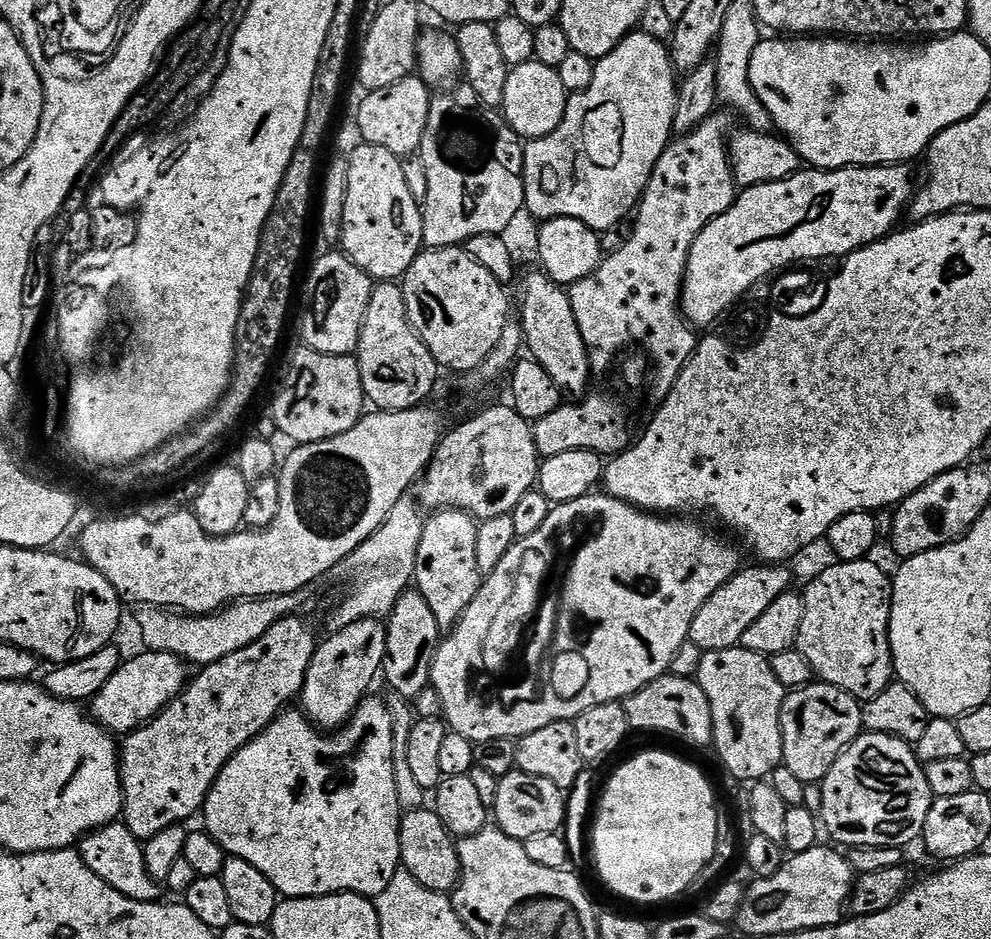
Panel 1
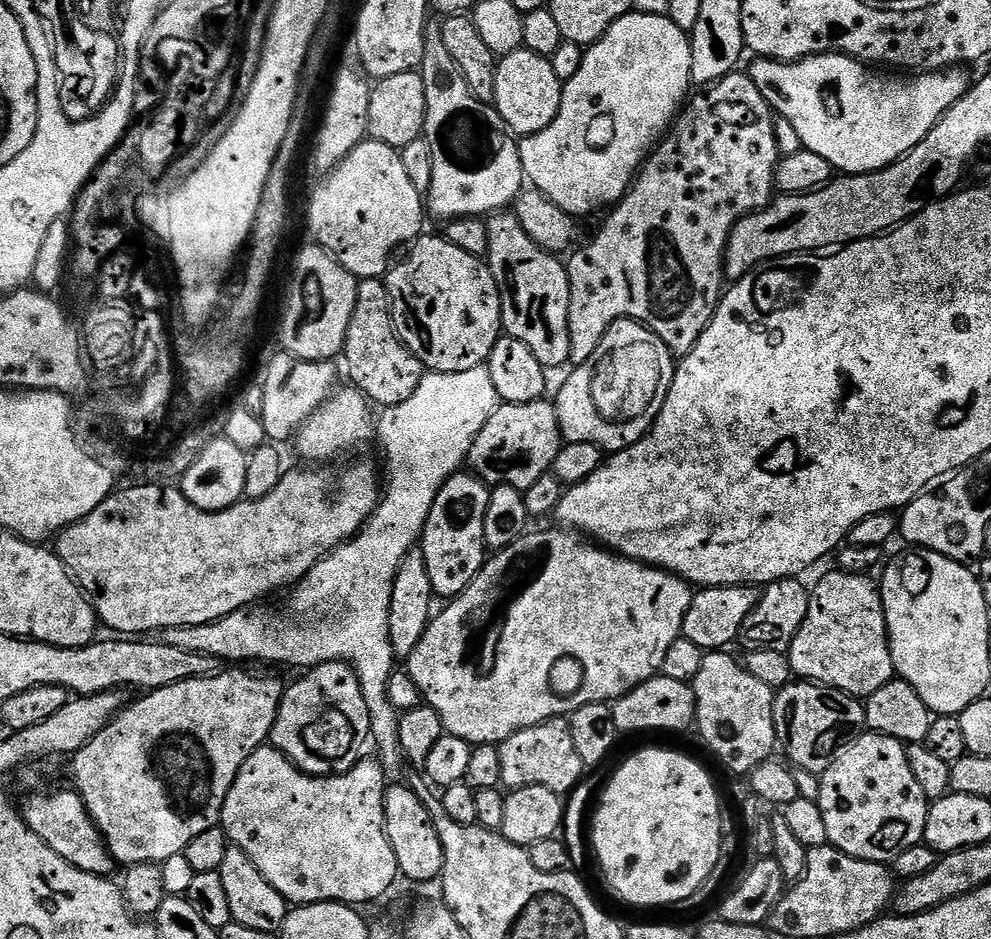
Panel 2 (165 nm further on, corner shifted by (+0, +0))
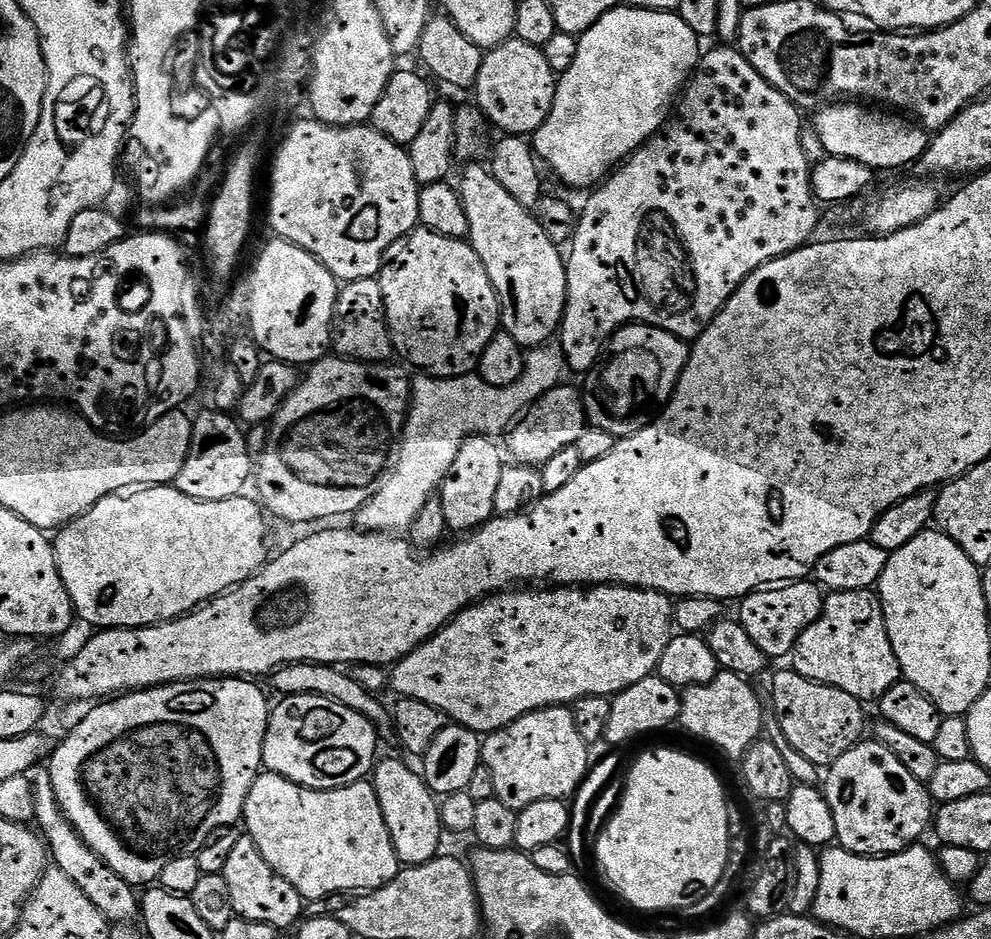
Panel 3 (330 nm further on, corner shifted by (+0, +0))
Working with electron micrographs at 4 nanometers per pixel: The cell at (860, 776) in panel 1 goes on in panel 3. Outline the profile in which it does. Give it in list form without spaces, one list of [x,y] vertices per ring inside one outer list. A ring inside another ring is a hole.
[[[868,738],[855,744],[842,758],[838,758],[827,769],[828,781],[823,781],[824,797],[834,810],[834,826],[839,847],[848,852],[857,852],[859,856],[891,856],[911,848],[924,831],[929,831],[934,820],[934,801],[928,794],[927,787],[890,750],[875,738]]]

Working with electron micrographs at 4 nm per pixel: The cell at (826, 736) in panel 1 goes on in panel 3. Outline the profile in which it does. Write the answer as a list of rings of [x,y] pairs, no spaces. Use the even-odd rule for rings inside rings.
[[[791,670],[780,672],[773,678],[770,708],[790,746],[817,766],[830,766],[835,760],[842,758],[846,750],[861,743],[865,735],[865,705],[861,701],[846,694],[846,690],[807,680]]]

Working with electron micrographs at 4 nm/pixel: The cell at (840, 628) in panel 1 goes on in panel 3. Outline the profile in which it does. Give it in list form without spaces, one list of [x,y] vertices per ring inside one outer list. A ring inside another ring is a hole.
[[[871,588],[829,591],[822,614],[798,638],[790,653],[791,660],[791,671],[802,678],[846,690],[846,694],[861,702],[879,701],[890,686],[902,679],[894,646],[890,646],[879,595]]]

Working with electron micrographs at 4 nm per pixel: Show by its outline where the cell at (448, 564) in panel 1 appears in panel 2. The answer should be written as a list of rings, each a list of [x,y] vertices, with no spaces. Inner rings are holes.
[[[468,470],[451,476],[442,486],[438,498],[434,498],[434,506],[430,510],[430,518],[426,518],[424,535],[418,547],[426,558],[430,586],[437,597],[455,598],[462,595],[484,568],[486,549],[482,522],[486,522],[486,506],[489,502],[489,485]]]

